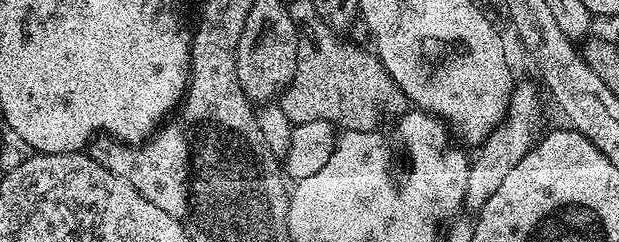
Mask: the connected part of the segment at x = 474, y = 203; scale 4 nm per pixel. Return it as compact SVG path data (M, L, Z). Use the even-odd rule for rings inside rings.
M518 80L513 86L513 94L509 97L509 110L505 112L504 119L497 124L491 135L482 141L472 158L469 174L467 175L467 195L465 205L480 210L487 203L491 195L495 195L496 189L503 183L507 171L523 159L535 144L535 138L542 132L541 129L541 93L542 90L536 84L529 81ZM538 132L538 133L537 133ZM537 133L537 134L536 134ZM534 136L534 137L533 137Z

